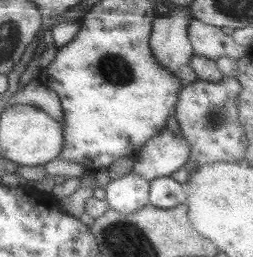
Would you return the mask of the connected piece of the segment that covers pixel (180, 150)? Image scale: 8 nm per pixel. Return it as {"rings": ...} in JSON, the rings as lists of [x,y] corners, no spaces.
{"rings":[[[165,129],[163,134],[153,137],[137,155],[133,171],[150,182],[179,171],[190,156],[190,145],[185,137],[181,132],[173,135]]]}

